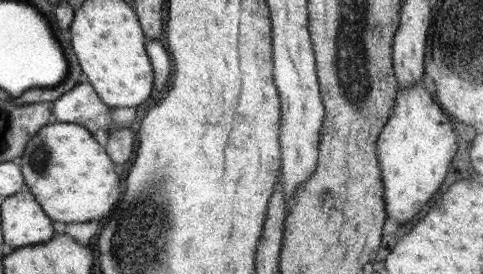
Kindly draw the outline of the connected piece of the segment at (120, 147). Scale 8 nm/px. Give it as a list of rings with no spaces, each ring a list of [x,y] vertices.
[[[58,121],[45,125],[27,141],[28,145],[20,157],[24,184],[53,221],[84,223],[102,219],[120,199],[120,177],[116,173],[116,164],[122,165],[132,157],[136,138],[137,134],[131,128],[121,128],[111,132],[103,146],[81,125]]]

